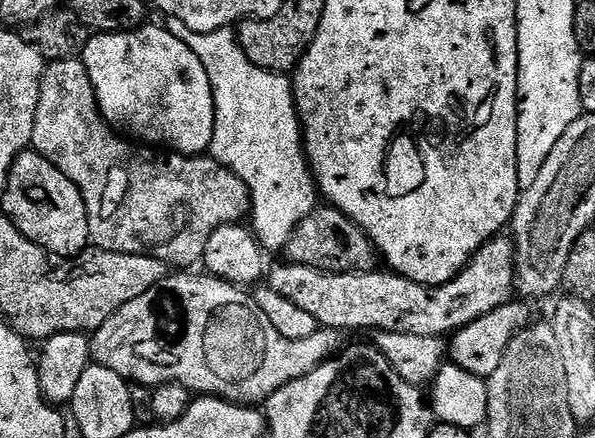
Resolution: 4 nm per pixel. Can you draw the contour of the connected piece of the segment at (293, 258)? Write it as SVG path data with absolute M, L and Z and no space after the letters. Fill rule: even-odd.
M332 207L313 209L295 227L283 253L292 264L321 269L324 273L372 273L379 265L379 254L368 235L347 214Z

